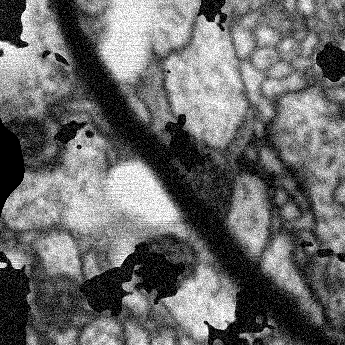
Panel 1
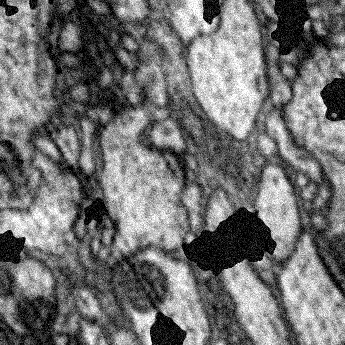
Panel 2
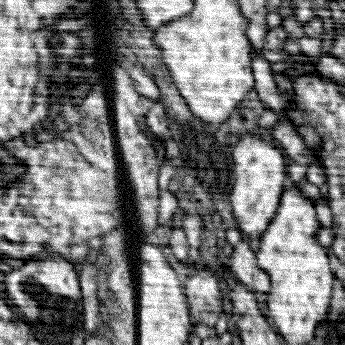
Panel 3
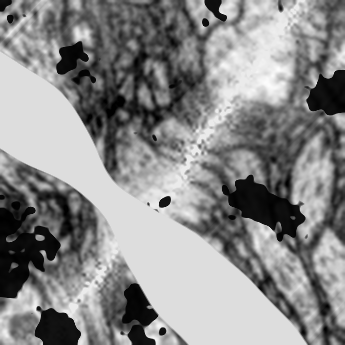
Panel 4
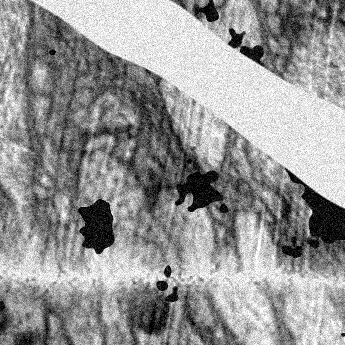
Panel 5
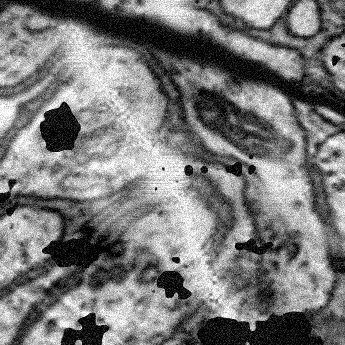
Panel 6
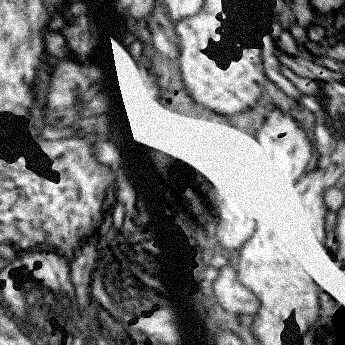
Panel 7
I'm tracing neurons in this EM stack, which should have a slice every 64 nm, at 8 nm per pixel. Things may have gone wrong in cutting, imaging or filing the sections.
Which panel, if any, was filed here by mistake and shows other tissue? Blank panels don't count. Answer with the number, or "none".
6

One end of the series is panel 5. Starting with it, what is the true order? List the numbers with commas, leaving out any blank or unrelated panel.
5, 4, 2, 1, 3, 7

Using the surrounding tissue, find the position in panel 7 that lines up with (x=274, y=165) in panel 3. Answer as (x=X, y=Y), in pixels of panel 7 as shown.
(x=298, y=158)

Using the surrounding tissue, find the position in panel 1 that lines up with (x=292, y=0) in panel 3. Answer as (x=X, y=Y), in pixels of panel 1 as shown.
(x=289, y=20)

